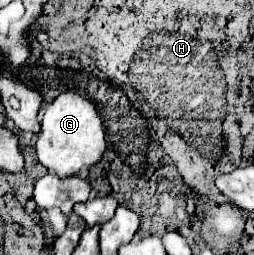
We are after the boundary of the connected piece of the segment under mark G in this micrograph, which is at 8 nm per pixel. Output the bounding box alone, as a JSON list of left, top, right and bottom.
[35,91,105,177]

